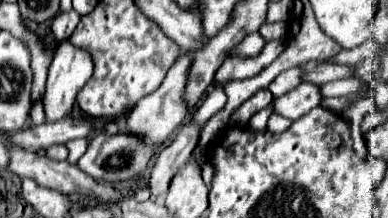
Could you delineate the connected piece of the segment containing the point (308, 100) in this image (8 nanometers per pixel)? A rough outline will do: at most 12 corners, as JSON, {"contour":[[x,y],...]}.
{"contour":[[302,82],[274,100],[274,112],[290,120],[322,102],[320,86]]}

